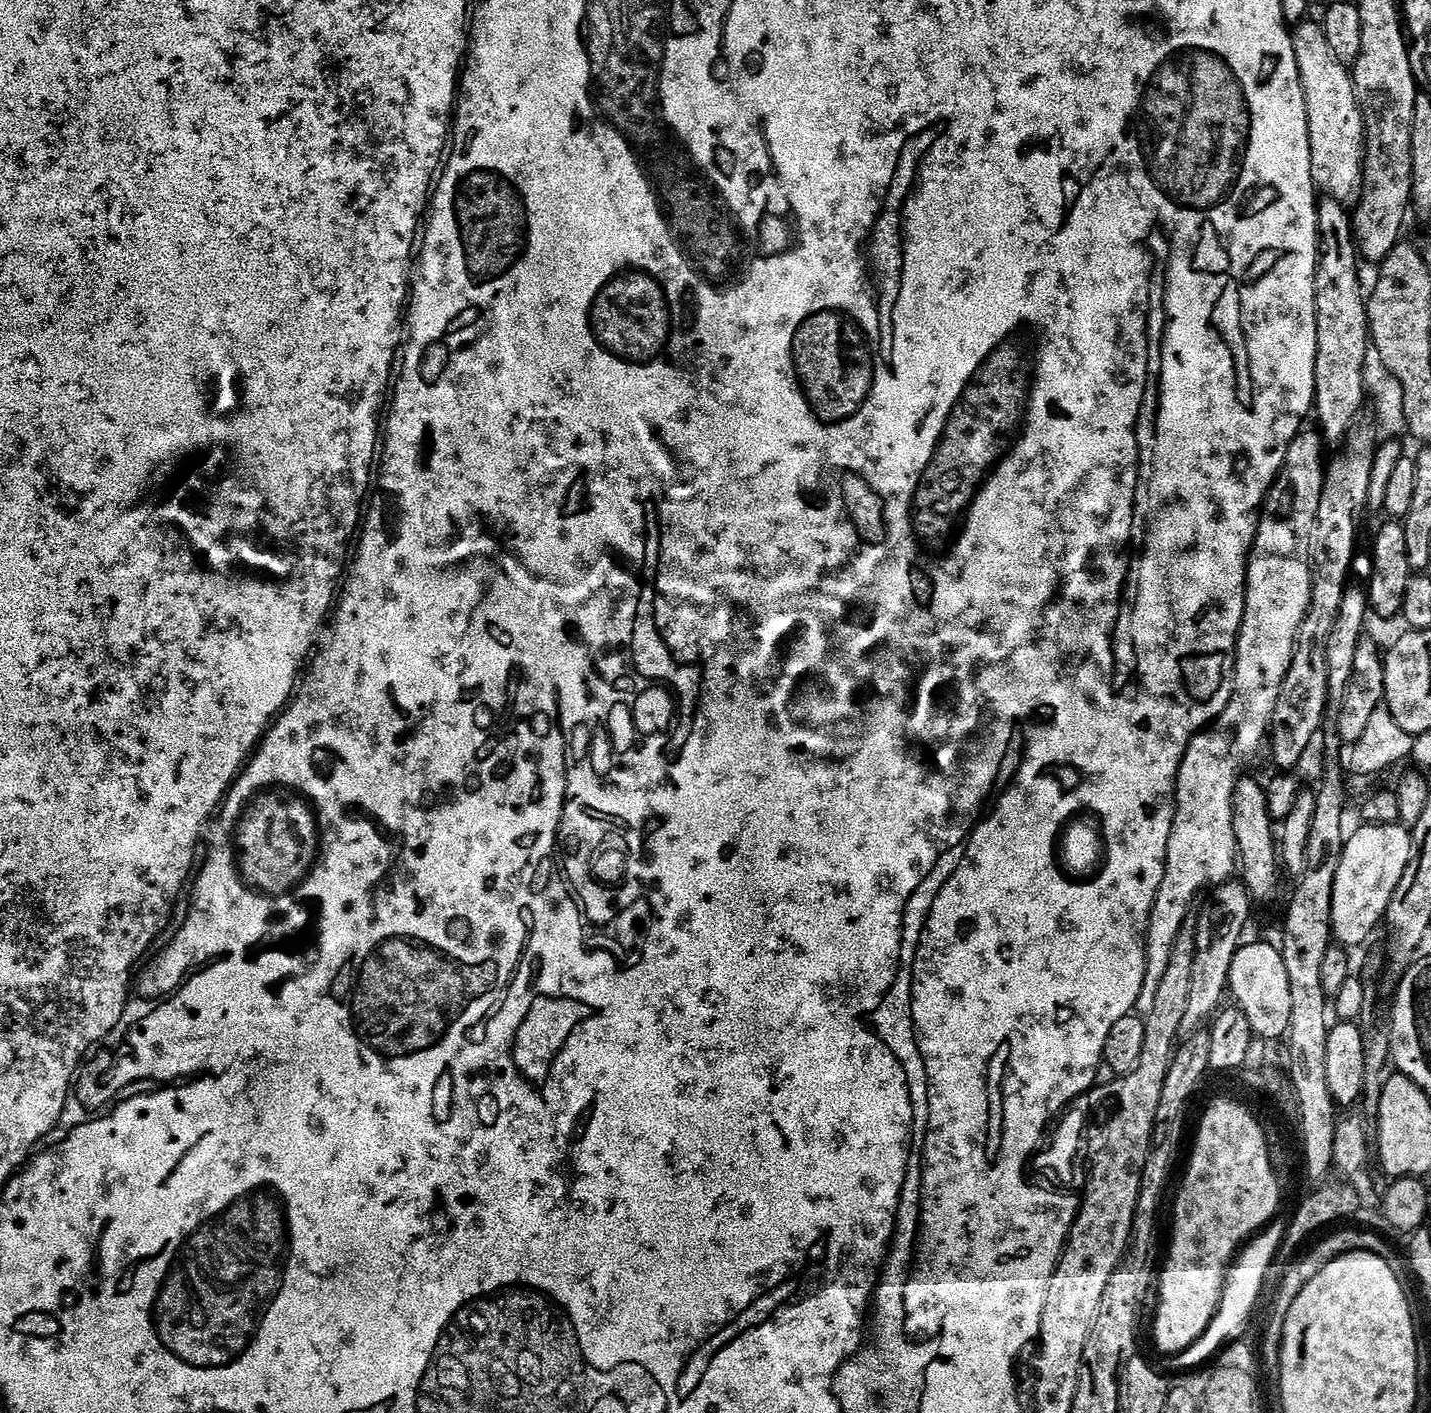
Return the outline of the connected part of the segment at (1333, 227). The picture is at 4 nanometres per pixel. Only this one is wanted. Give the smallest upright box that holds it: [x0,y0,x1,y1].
[1314,195,1370,445]

